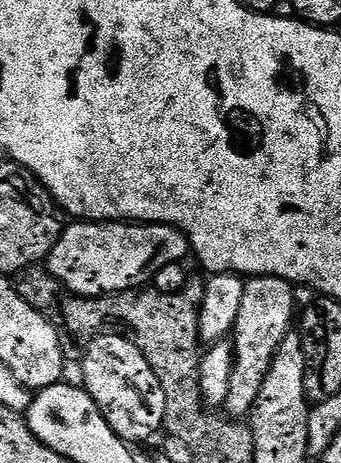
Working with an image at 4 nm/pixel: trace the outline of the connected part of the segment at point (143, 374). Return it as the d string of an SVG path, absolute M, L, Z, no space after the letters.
M104 331L93 338L86 346L87 354L83 357L83 381L87 393L95 401L95 406L103 412L103 417L109 423L109 427L122 441L134 443L134 441L147 441L158 429L164 428L167 420L167 400L165 391L145 355L135 346L134 341L124 337L121 333Z

